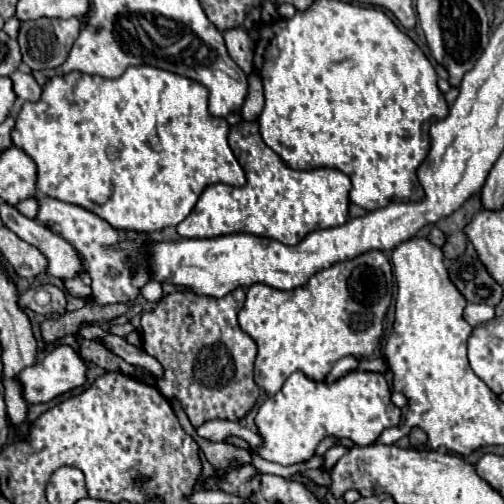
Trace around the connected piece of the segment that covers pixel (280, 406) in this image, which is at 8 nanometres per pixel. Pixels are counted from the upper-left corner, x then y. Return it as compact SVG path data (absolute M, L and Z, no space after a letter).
M296 371L276 395L262 403L256 415L256 425L264 439L260 455L280 465L306 461L326 435L346 437L356 445L370 445L384 429L396 427L400 417L400 409L390 401L390 387L382 373L352 371L334 383L326 383L312 381L302 371Z

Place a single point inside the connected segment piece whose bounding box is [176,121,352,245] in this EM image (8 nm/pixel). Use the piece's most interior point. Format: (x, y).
(277, 202)

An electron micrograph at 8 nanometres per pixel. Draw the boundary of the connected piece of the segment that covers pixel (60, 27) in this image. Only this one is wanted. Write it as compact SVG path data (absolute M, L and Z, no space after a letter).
M36 19L24 21L18 33L18 45L22 61L30 69L54 69L60 67L72 43L80 35L78 19Z

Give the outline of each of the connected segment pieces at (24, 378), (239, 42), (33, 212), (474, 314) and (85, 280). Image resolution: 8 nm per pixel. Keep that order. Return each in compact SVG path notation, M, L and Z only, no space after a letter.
M56 345L40 365L24 369L18 379L28 403L46 403L86 383L86 361L72 345Z
M236 27L224 33L224 41L228 47L230 57L234 59L234 63L246 73L252 73L252 59L254 59L254 41L248 37L244 27Z
M30 197L30 199L24 199L22 203L18 203L18 205L16 205L16 209L18 209L22 215L26 215L28 219L34 219L34 217L38 215L40 203L38 203L34 197Z
M468 303L468 307L464 309L464 319L472 325L478 327L480 323L488 323L494 319L494 309L488 305L476 305L476 303Z
M80 271L80 275L76 275L76 279L62 279L64 289L68 295L72 297L82 297L82 299L90 299L92 289L90 289L90 275L88 271Z

